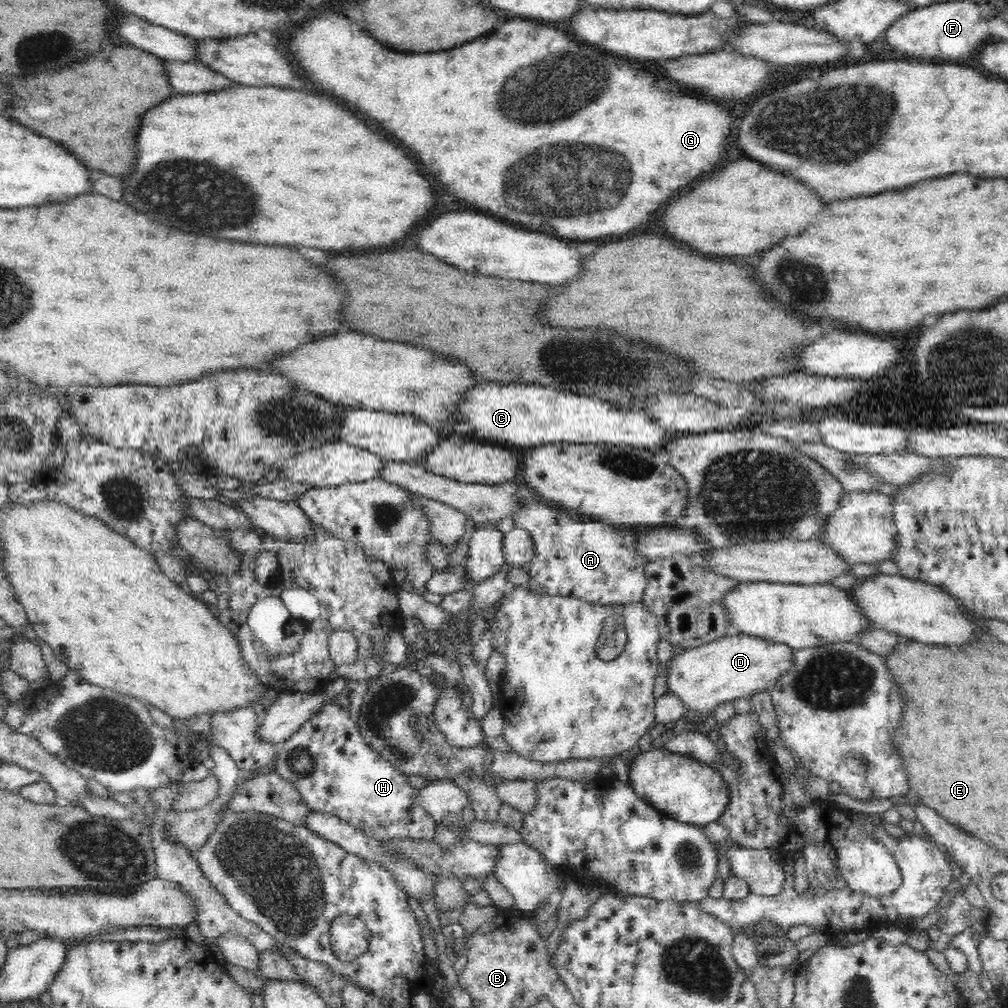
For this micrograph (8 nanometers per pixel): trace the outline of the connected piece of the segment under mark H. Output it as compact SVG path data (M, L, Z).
M343 703L326 704L323 712L318 713L318 717L315 717L311 722L308 722L302 729L294 734L290 739L284 740L282 743L277 744L279 749L279 756L275 763L275 769L277 774L287 782L292 782L298 791L300 796L304 797L304 803L308 803L310 807L314 808L315 811L321 813L328 813L338 818L341 818L344 822L352 825L355 829L363 830L366 836L388 842L388 840L434 840L434 834L436 834L436 826L438 822L434 817L426 811L424 805L422 805L420 798L421 790L412 786L408 782L408 775L397 770L396 767L390 761L385 760L377 754L372 747L370 747L362 737L361 731L357 726L357 722L353 722L349 716L349 710Z

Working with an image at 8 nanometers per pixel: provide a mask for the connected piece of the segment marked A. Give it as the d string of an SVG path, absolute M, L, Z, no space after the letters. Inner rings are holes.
M528 487L522 488L526 495L526 504L518 515L514 516L514 526L526 528L536 543L536 558L526 564L532 580L528 588L536 594L562 595L578 597L591 603L603 605L628 604L628 602L643 602L646 590L646 564L653 560L638 551L638 535L640 527L631 524L606 524L594 522L592 519L582 519L568 510L542 505L533 498L534 491Z

